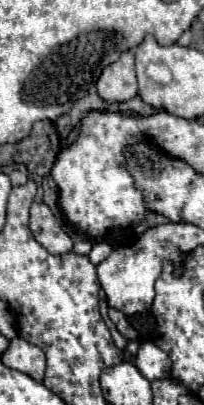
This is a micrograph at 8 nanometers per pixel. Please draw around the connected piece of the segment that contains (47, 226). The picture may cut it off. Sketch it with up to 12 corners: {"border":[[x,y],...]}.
{"border":[[45,203],[31,205],[35,239],[53,255],[73,249],[71,235]]}

